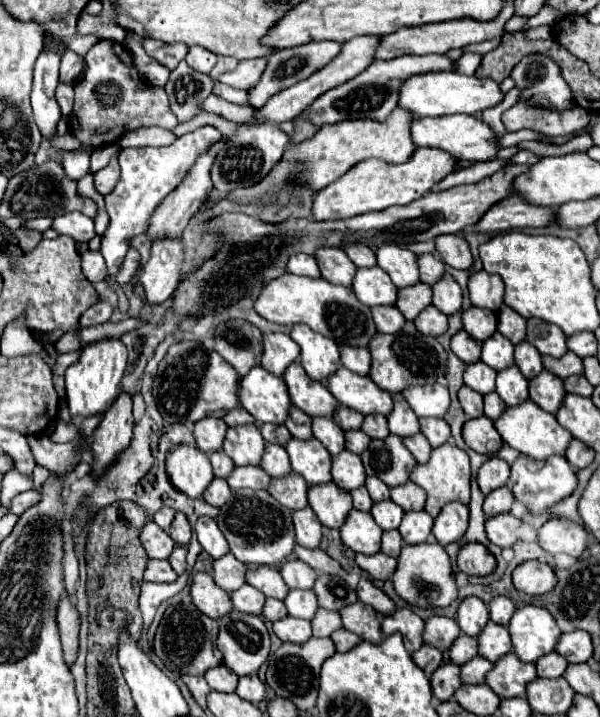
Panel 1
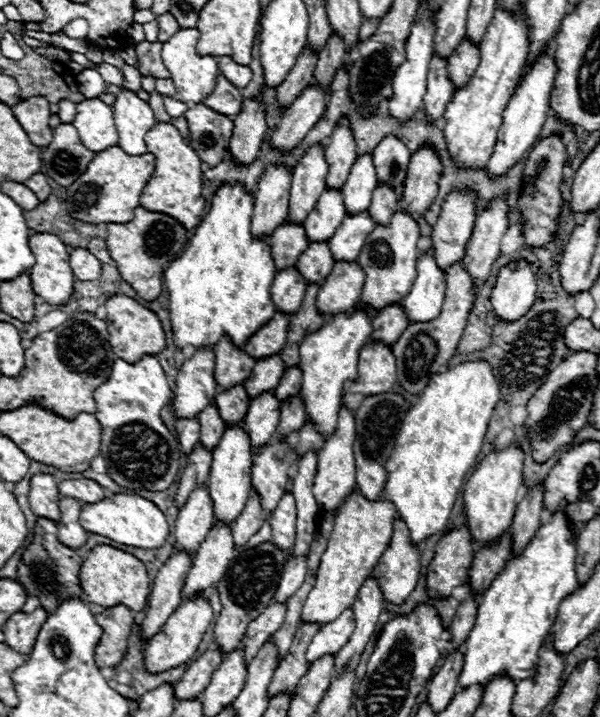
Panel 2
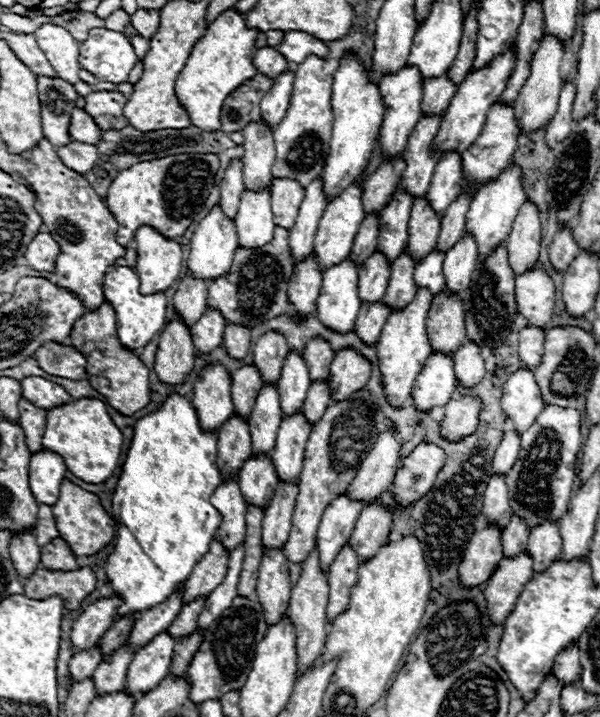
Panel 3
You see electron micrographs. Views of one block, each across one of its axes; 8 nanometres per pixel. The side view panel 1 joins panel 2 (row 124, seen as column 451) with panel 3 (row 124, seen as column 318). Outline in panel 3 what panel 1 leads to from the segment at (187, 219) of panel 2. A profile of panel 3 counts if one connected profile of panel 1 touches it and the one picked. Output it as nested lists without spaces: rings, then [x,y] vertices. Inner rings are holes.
[[[226,10],[210,24],[204,36],[194,44],[190,58],[186,66],[182,68],[182,72],[178,74],[176,86],[174,86],[176,98],[186,108],[192,126],[204,132],[218,130],[220,112],[222,112],[222,104],[226,96],[258,74],[252,64],[252,56],[256,52],[254,42],[258,32],[260,30],[246,30],[242,14],[234,10]]]

